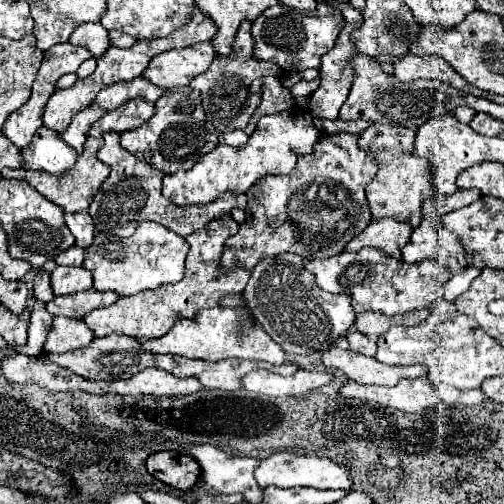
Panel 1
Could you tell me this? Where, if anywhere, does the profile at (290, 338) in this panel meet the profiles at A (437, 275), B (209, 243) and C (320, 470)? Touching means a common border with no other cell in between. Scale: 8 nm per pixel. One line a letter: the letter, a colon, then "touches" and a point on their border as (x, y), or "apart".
A: touches (330, 292)
B: touches (247, 282)
C: apart

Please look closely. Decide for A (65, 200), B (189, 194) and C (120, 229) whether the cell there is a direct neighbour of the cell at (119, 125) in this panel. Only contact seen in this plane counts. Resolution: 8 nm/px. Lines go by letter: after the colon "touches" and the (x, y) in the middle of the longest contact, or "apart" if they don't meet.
A: touches (93, 136)
B: apart
C: touches (110, 131)

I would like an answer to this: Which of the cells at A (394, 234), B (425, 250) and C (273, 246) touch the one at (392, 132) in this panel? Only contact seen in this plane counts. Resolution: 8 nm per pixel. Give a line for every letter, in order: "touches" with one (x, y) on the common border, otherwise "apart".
A: touches (395, 219)
B: touches (421, 210)
C: touches (373, 176)

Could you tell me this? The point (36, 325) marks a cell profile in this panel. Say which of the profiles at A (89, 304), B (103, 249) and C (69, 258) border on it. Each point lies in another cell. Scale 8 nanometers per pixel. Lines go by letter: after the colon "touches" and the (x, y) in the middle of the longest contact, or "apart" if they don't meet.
A: touches (47, 310)
B: apart
C: apart

